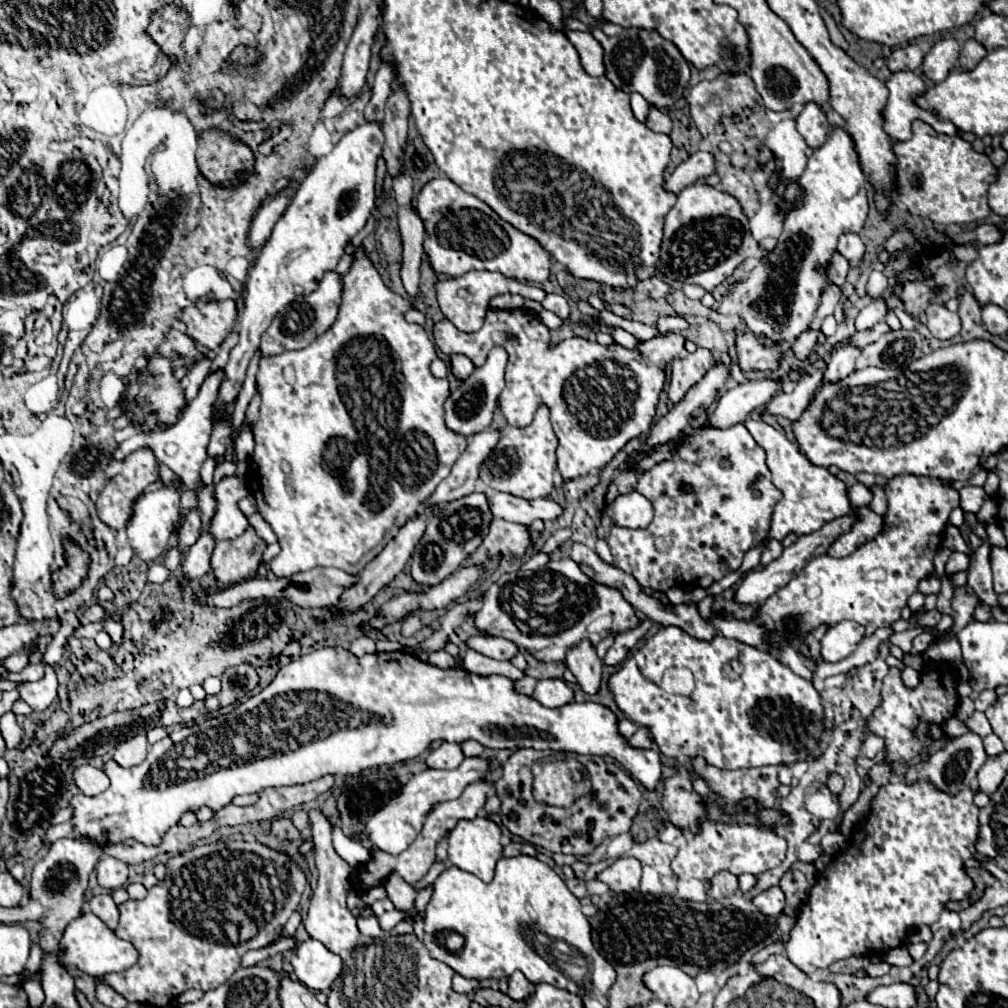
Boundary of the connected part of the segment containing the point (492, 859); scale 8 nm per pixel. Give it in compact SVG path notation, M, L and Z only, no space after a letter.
M477 816L473 820L461 820L449 832L449 860L465 872L479 876L483 882L491 882L495 874L495 864L503 856L501 846L501 828L487 816Z

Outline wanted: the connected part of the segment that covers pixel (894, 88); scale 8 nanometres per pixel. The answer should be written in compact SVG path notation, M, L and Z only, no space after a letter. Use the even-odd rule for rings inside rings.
M893 72L885 86L889 88L889 98L883 110L883 130L893 140L909 140L911 138L911 122L923 120L929 122L939 134L955 136L957 128L951 122L939 120L933 112L919 108L913 100L917 94L925 90L923 80L913 72Z

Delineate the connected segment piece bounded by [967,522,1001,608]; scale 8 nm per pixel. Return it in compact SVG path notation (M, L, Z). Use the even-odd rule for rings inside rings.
M979 522L975 526L975 534L983 540L983 544L971 552L973 560L971 560L971 566L969 566L969 588L973 588L973 592L979 596L981 602L989 604L989 606L995 606L995 608L1001 608L999 600L997 600L997 594L993 590L993 580L991 580L991 566L989 566L989 536L987 536L987 528L983 522Z

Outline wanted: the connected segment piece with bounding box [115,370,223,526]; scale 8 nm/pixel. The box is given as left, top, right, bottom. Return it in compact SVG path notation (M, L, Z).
M223 370L211 374L205 378L197 398L187 406L187 412L173 424L173 426L165 426L165 428L155 428L153 432L147 432L147 434L137 434L129 440L123 440L115 452L115 460L123 460L127 454L135 452L137 448L151 448L155 458L169 466L185 484L185 488L197 488L199 490L199 508L201 508L201 520L203 520L203 526L209 524L213 512L215 512L215 498L213 498L213 488L201 488L201 482L199 482L199 468L203 464L203 460L207 458L207 444L209 444L209 436L211 436L211 428L213 428L213 422L211 422L211 408L213 408L213 402L217 398L217 392L219 392L219 384L221 384L221 378L223 378Z

